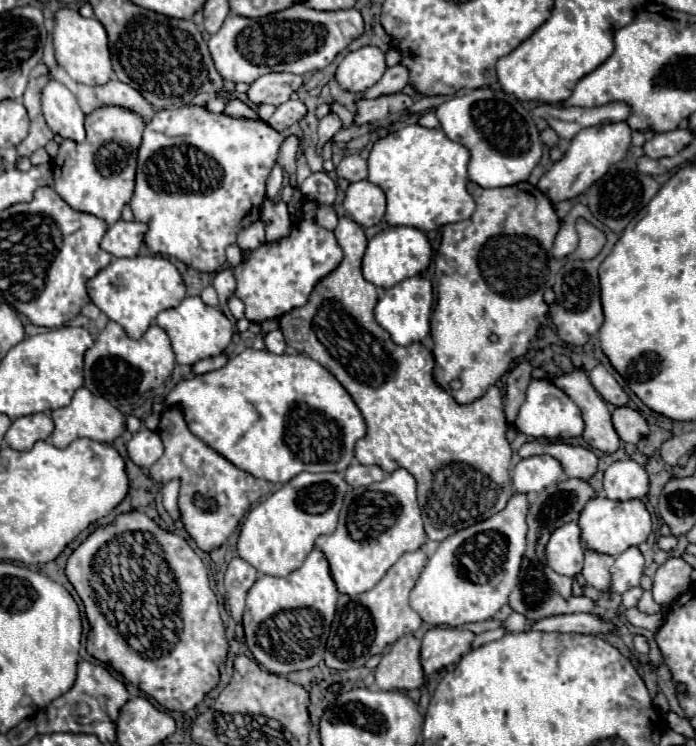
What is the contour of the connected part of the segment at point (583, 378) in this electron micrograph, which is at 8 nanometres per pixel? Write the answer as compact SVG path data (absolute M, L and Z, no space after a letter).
M573 369L563 375L555 375L553 383L565 391L581 409L585 429L583 429L583 439L589 447L599 449L599 451L615 451L619 447L619 435L611 423L611 413L603 397L595 391L591 385L589 377L581 369Z

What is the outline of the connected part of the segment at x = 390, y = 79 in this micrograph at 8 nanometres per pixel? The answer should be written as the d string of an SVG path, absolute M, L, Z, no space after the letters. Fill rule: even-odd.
M395 65L395 67L389 67L389 69L385 71L385 75L381 77L381 81L375 83L375 85L365 93L365 97L373 99L373 97L379 97L379 95L399 93L399 91L403 91L407 85L409 85L409 69L407 69L405 65Z

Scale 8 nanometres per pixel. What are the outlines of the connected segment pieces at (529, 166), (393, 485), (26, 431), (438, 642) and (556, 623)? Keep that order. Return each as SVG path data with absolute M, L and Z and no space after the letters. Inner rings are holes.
M491 87L475 89L439 105L435 113L445 135L469 149L469 179L485 189L509 187L527 181L541 159L543 143L531 113L505 91L495 91Z
M397 469L379 483L347 493L335 533L321 535L315 541L329 561L339 593L355 597L371 591L403 553L417 551L425 543L423 517L415 491L415 477L405 469Z
M35 413L15 419L5 435L5 443L15 451L29 451L37 441L47 441L51 433L51 417L47 413Z
M431 627L421 645L421 665L425 675L431 675L451 663L457 663L471 647L475 635L469 629Z
M569 613L569 615L551 615L545 619L539 619L531 625L535 631L571 631L571 633L607 633L613 631L613 625L591 615L591 613Z

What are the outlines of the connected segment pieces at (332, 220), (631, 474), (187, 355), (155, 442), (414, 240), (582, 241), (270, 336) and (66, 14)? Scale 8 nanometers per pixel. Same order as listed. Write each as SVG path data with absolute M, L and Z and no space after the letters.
M323 205L317 209L317 223L329 231L335 231L337 227L337 211L335 211L335 205Z
M633 459L615 461L607 467L603 477L603 491L609 499L627 501L645 497L649 491L649 477L643 465Z
M185 297L179 307L161 311L157 325L165 329L179 365L193 365L201 359L221 355L233 337L233 323L219 311L201 301L201 297Z
M141 429L127 443L127 453L135 461L135 465L147 469L163 455L163 443L161 443L157 431Z
M389 227L385 231L379 231L369 241L363 257L363 275L377 287L387 289L411 275L419 275L429 267L429 263L431 263L431 245L423 231L415 227Z
M579 221L579 255L585 259L593 259L605 245L605 235L589 221Z
M273 329L273 331L269 331L265 335L265 345L275 355L283 355L285 353L285 347L287 347L285 345L285 339L283 339L283 333L279 329Z
M61 7L55 13L53 47L59 67L63 67L73 81L83 85L105 85L111 81L113 67L111 67L111 53L107 47L107 33L105 27L95 17L85 19L77 11Z

